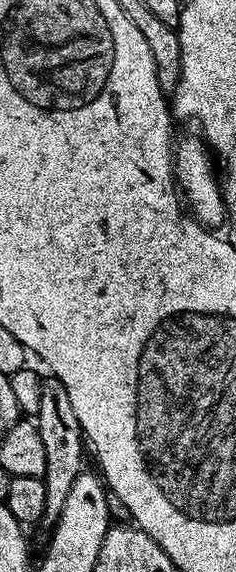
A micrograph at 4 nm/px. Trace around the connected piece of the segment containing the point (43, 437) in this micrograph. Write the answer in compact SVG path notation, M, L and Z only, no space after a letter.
M53 376L47 377L42 383L40 392L40 412L36 416L36 425L40 432L40 440L44 443L44 493L48 496L46 505L45 521L53 524L60 516L60 508L64 508L64 503L68 497L68 492L72 484L76 481L76 476L84 473L82 466L82 446L84 450L84 435L80 428L80 420L76 420L76 411L72 409L72 399L68 397L68 388L60 384L60 380Z

